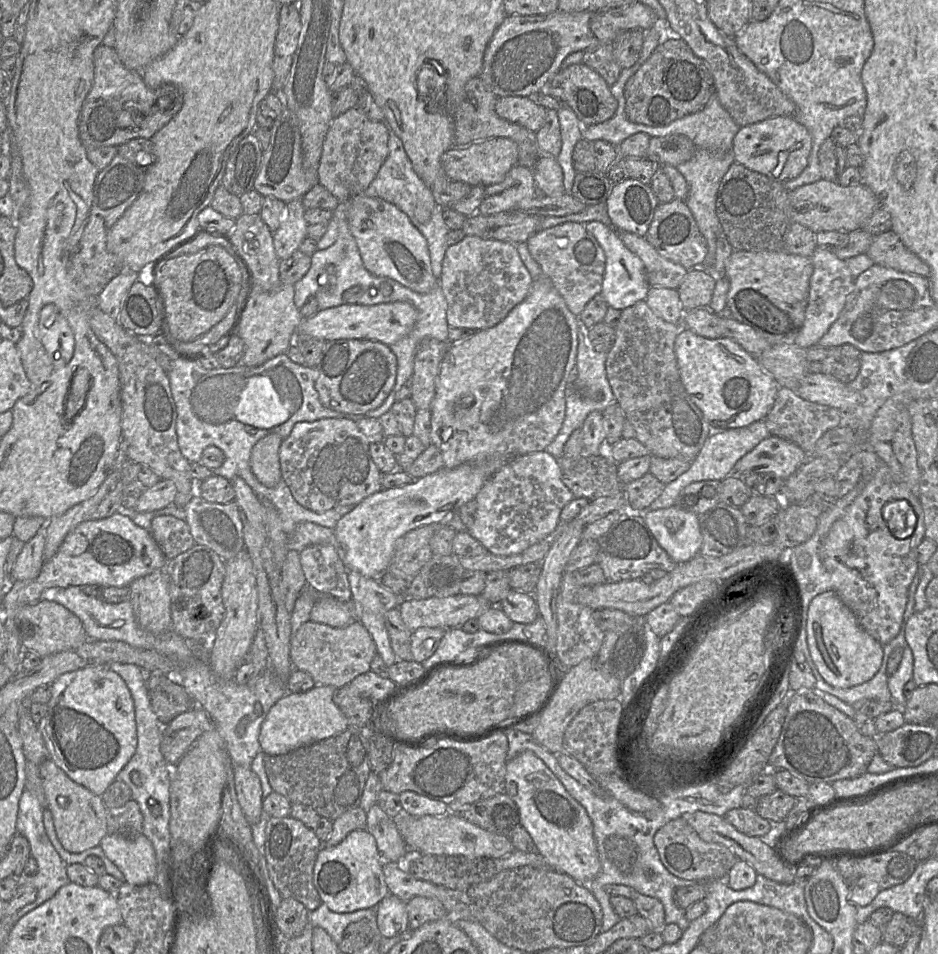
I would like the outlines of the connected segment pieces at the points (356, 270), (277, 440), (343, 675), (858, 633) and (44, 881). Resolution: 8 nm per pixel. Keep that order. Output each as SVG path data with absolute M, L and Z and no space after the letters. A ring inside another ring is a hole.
M347 202L339 203L333 211L333 217L336 218L338 224L336 241L325 249L317 250L311 256L311 266L308 272L294 284L294 303L298 309L302 308L309 297L316 298L319 311L342 305L342 294L354 286L361 288L360 299L370 297L370 295L375 295L375 297L388 296L389 291L386 290L388 287L385 287L385 284L391 286L393 289L409 289L395 280L375 276L364 267L356 240L350 231ZM376 288L380 289L378 289L375 294L374 290Z
M270 433L261 438L251 451L251 471L257 480L267 488L275 487L282 479L279 460L282 440L278 434Z
M309 620L291 636L290 640L293 667L308 672L316 685L330 685L335 688L349 685L357 676L370 670L376 654L376 644L359 620L342 628Z
M834 590L815 596L808 609L807 641L812 659L827 683L848 688L870 680L879 670L883 645L869 635L858 623L853 612Z
M28 790L22 793L19 801L19 810L17 816L17 833L24 836L30 844L30 856L37 862L37 871L33 875L21 874L17 876L18 886L22 884L32 884L37 889L36 899L25 905L13 915L13 924L15 924L22 916L50 899L59 888L70 882L67 875L67 863L62 860L45 831L43 823L44 809Z

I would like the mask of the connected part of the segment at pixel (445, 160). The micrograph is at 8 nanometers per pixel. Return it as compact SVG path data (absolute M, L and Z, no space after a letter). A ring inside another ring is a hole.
M496 137L463 147L452 147L443 154L441 163L449 180L464 182L472 187L488 187L503 181L511 168L517 165L517 160L517 144L509 138Z

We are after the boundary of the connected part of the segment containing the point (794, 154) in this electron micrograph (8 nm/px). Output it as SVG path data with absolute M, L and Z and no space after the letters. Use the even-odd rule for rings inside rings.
M777 116L740 127L733 140L735 163L785 183L799 176L808 164L812 137L808 129L794 117Z

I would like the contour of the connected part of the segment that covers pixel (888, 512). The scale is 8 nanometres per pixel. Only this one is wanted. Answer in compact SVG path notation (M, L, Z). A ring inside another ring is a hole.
M907 500L887 502L882 509L882 516L890 532L896 538L905 539L913 534L917 517Z

